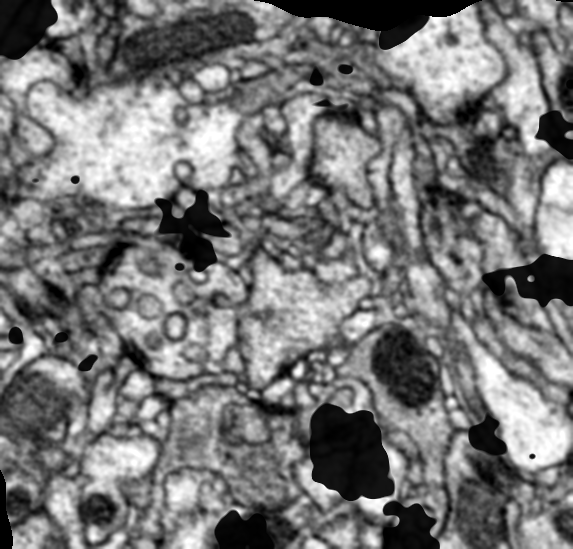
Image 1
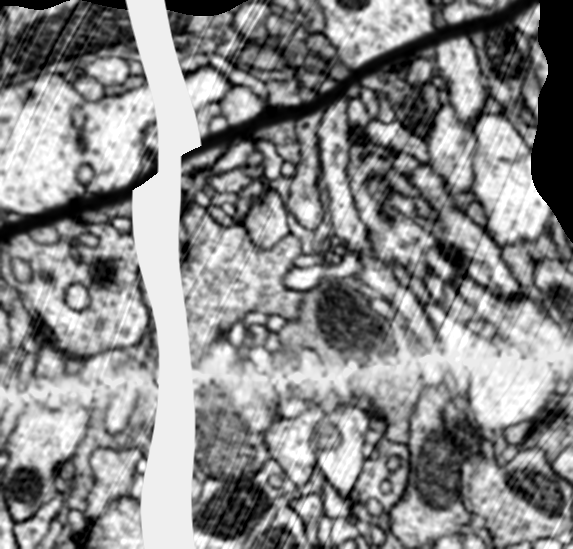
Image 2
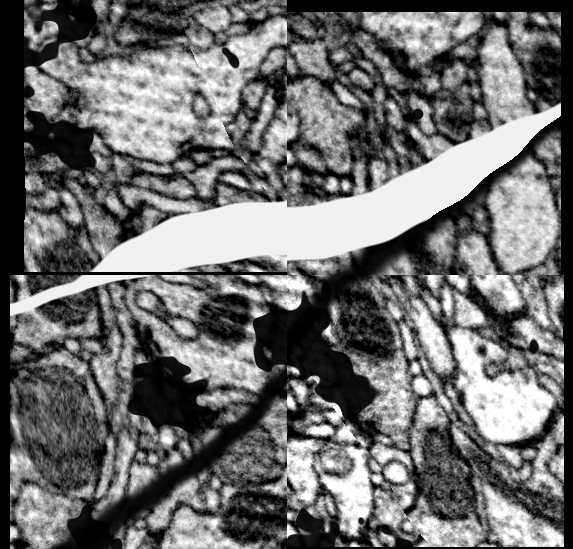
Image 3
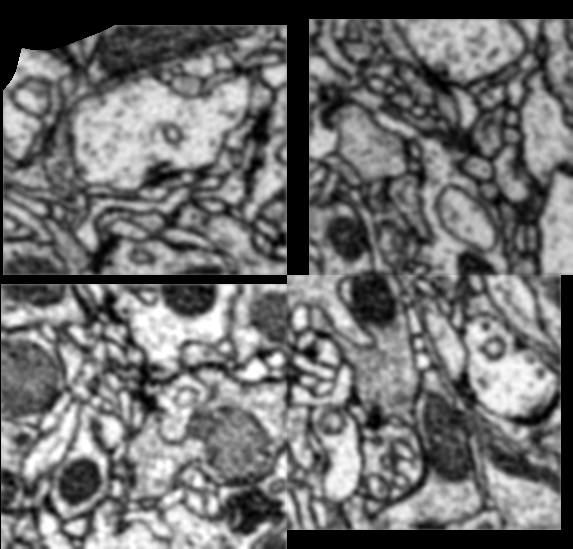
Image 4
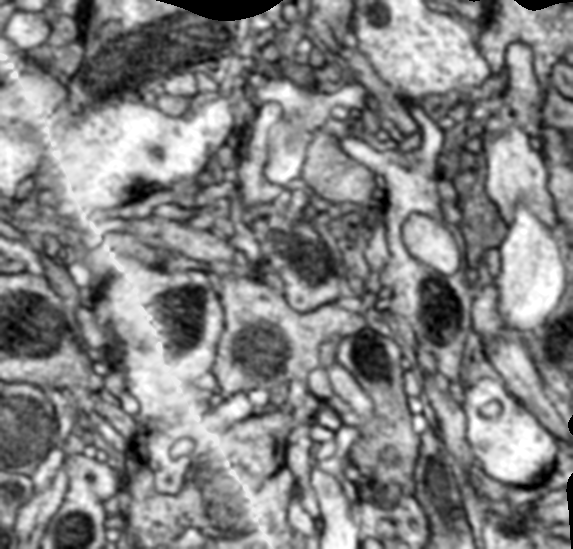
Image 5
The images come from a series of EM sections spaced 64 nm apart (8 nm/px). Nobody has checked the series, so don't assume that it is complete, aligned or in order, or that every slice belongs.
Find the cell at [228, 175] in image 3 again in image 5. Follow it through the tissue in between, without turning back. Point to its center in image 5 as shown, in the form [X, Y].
[206, 222]

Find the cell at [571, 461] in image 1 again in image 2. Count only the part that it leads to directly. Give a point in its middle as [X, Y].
[557, 434]

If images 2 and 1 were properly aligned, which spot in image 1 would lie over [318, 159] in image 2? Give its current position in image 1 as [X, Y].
[390, 204]

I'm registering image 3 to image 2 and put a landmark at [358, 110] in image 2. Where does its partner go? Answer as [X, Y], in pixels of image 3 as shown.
[399, 122]

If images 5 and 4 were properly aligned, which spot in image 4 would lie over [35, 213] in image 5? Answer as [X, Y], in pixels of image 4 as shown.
[42, 178]

